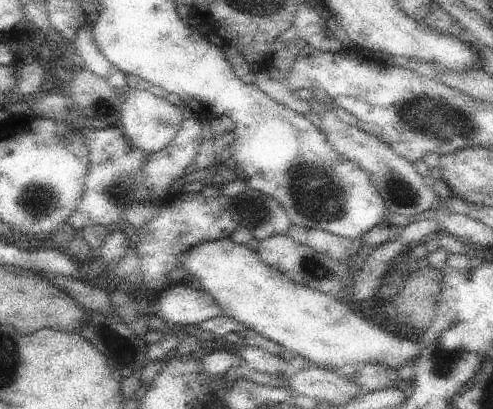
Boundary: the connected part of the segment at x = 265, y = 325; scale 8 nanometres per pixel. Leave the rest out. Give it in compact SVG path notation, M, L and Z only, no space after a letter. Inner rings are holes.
M230 237L199 242L186 251L179 264L181 266L178 267L184 268L190 276L199 280L194 285L202 287L217 303L222 313L246 328L259 332L268 340L277 342L284 349L304 357L310 364L336 370L346 364L361 366L366 363L378 363L399 369L402 364L410 360L415 361L418 356L420 346L416 342L410 344L410 340L402 340L382 328L382 325L362 317L355 306L340 300L333 293L323 293L294 282L287 274L268 266L249 246L238 244Z

